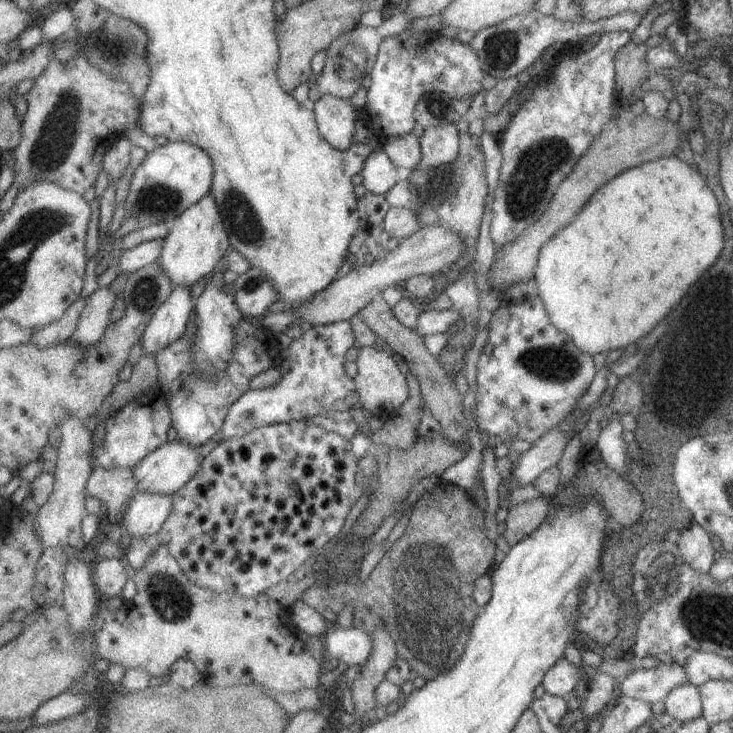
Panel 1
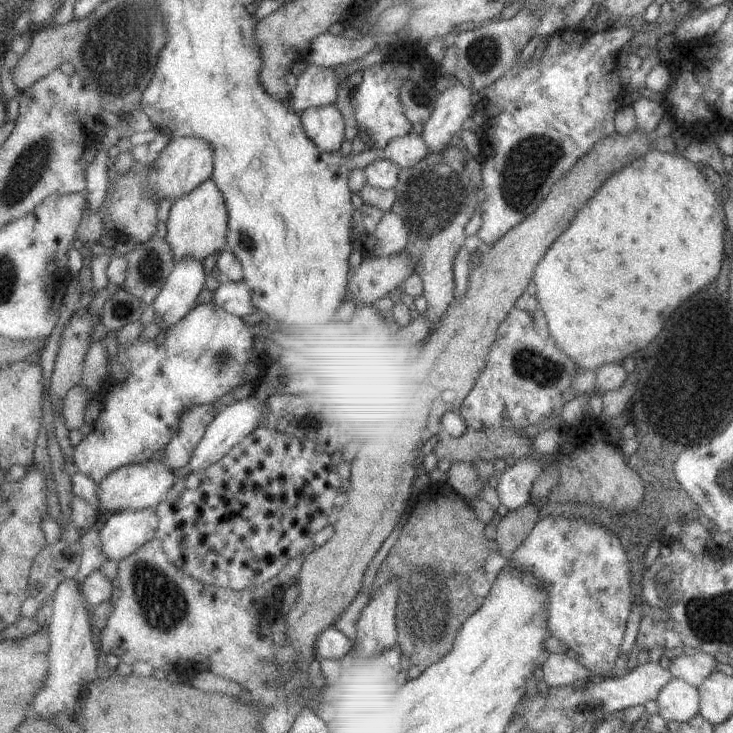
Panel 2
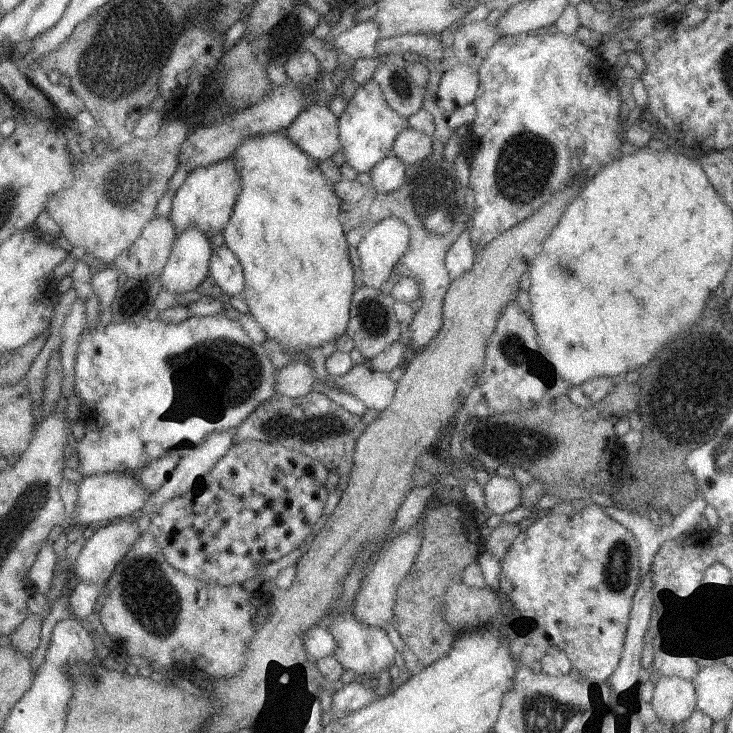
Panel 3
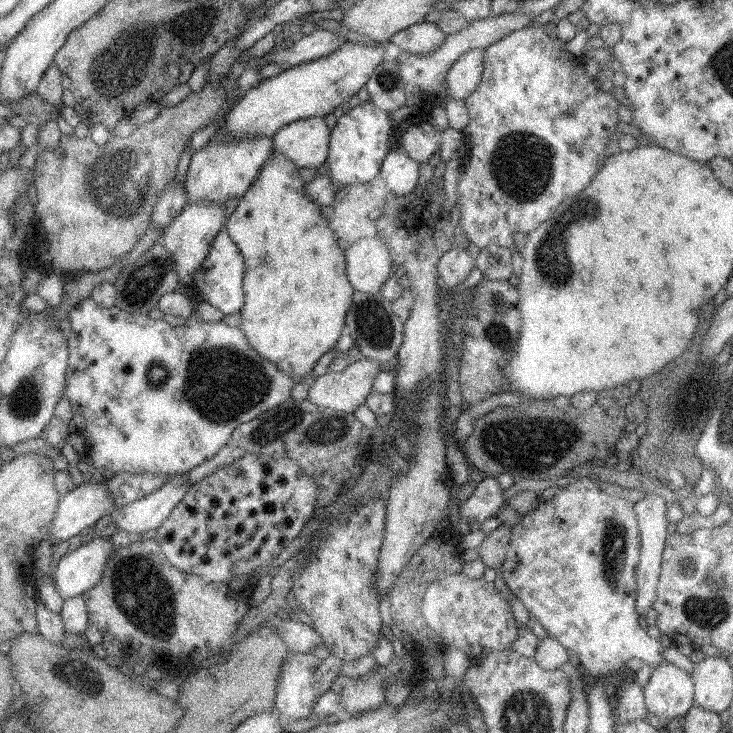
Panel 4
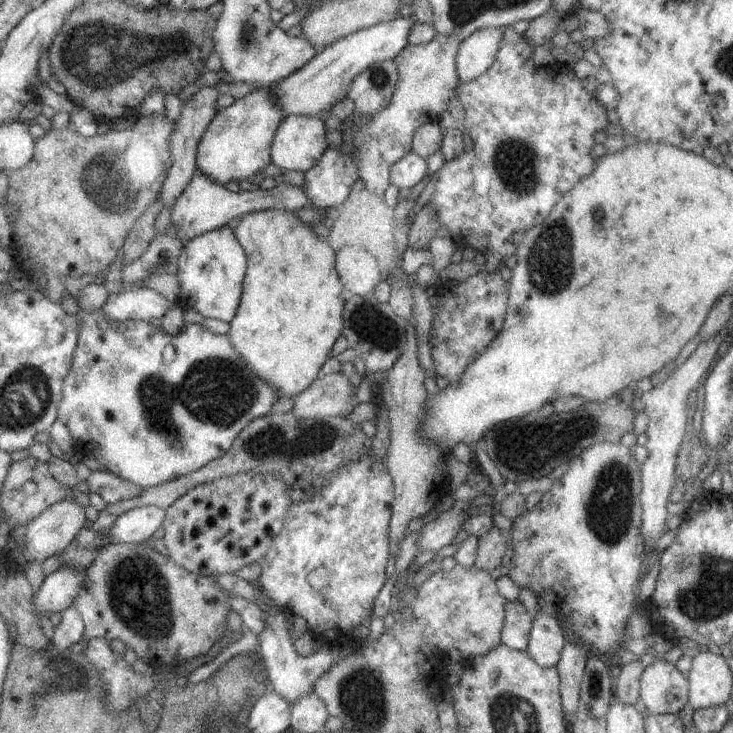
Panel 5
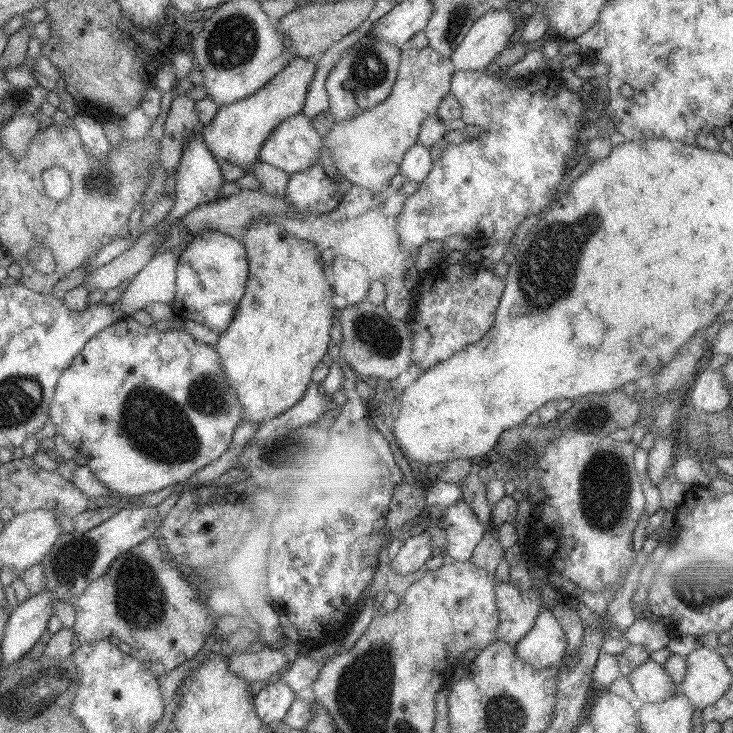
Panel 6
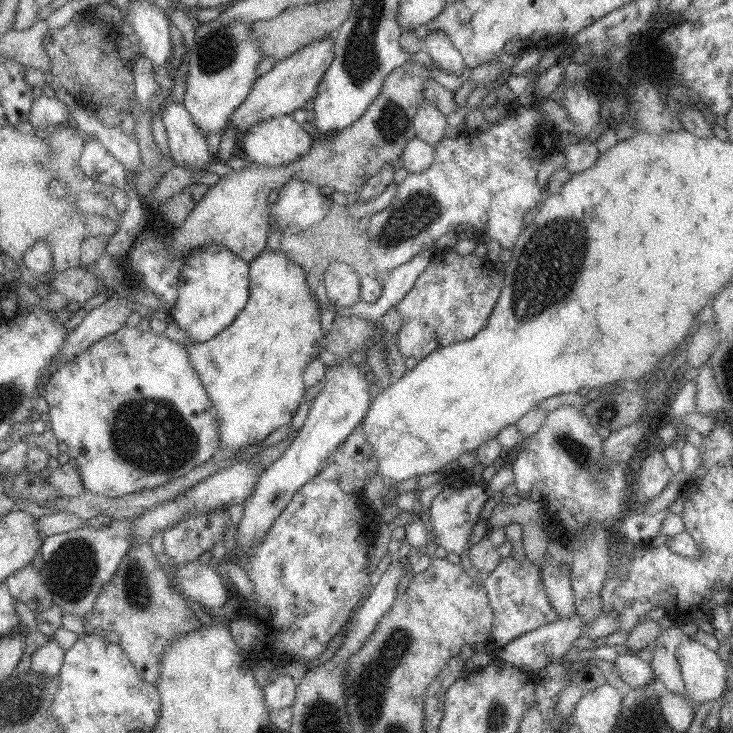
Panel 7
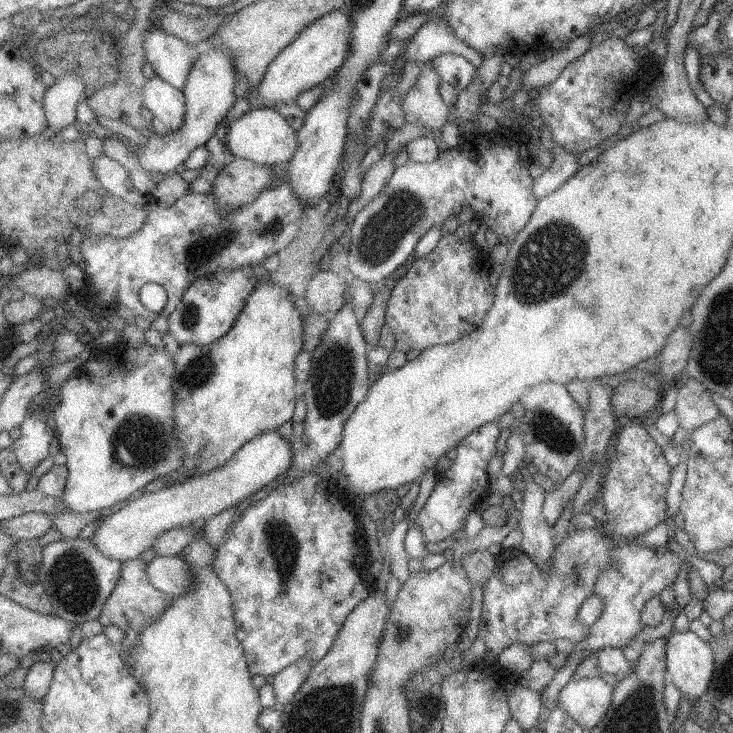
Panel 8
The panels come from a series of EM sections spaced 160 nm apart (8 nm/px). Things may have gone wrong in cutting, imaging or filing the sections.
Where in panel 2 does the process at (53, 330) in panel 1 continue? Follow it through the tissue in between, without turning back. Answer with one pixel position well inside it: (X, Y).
(1, 351)

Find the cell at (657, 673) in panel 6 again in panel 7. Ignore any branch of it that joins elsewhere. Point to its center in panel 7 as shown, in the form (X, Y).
(635, 673)

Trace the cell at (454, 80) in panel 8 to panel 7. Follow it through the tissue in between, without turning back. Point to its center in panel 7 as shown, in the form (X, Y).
(437, 44)

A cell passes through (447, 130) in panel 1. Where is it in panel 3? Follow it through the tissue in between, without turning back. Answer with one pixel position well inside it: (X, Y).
(457, 87)

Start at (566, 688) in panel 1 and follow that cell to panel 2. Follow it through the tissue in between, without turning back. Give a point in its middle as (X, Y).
(559, 670)

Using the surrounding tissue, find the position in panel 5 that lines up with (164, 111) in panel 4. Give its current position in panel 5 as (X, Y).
(164, 111)

